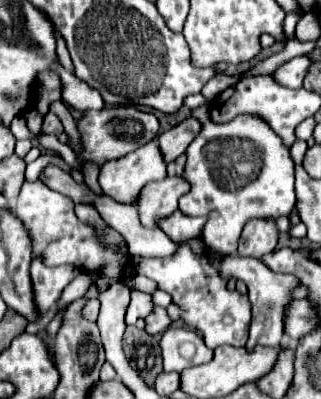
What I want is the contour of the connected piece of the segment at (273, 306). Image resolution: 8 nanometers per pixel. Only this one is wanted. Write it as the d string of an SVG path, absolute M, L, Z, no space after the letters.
M217 256L217 268L221 268L221 276L225 280L243 280L249 288L249 302L251 302L251 328L249 328L249 340L247 350L253 350L257 346L279 346L283 336L283 310L285 304L291 300L289 292L299 284L295 276L275 274L271 272L261 260L257 258L241 258L241 256Z

